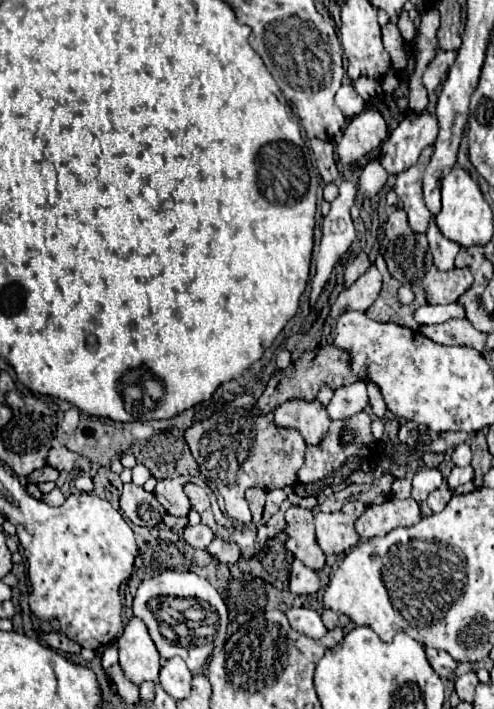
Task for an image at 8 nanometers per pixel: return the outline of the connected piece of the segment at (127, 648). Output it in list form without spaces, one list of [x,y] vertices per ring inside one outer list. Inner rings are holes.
[[[131,616],[127,620],[123,636],[117,640],[119,646],[119,664],[125,676],[135,682],[157,682],[159,680],[159,652],[147,632],[147,626]]]

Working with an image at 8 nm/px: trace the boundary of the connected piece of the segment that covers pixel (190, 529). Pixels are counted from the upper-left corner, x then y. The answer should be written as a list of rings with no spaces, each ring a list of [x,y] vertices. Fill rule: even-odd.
[[[197,524],[197,526],[187,526],[183,530],[183,538],[187,544],[191,544],[193,548],[199,548],[199,550],[205,550],[211,540],[215,538],[215,534],[211,532],[211,528],[207,528],[205,524]]]

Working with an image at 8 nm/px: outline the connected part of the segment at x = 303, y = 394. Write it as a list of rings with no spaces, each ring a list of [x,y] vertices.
[[[335,344],[317,346],[315,350],[305,352],[289,368],[275,372],[273,378],[269,380],[265,392],[259,396],[257,406],[259,406],[261,412],[273,412],[279,404],[283,404],[283,402],[287,402],[291,398],[313,400],[317,396],[321,384],[329,384],[331,388],[341,388],[341,386],[353,384],[357,380],[359,380],[359,376],[355,376],[355,372],[351,372],[351,354],[347,350],[341,350]]]

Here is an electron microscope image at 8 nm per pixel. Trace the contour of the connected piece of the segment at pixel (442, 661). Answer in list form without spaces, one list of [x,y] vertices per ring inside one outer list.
[[[425,648],[425,652],[427,652],[429,664],[433,666],[433,670],[435,670],[441,678],[447,678],[447,676],[451,676],[451,674],[455,672],[455,668],[457,668],[459,662],[453,660],[447,652],[437,650],[437,648]]]

